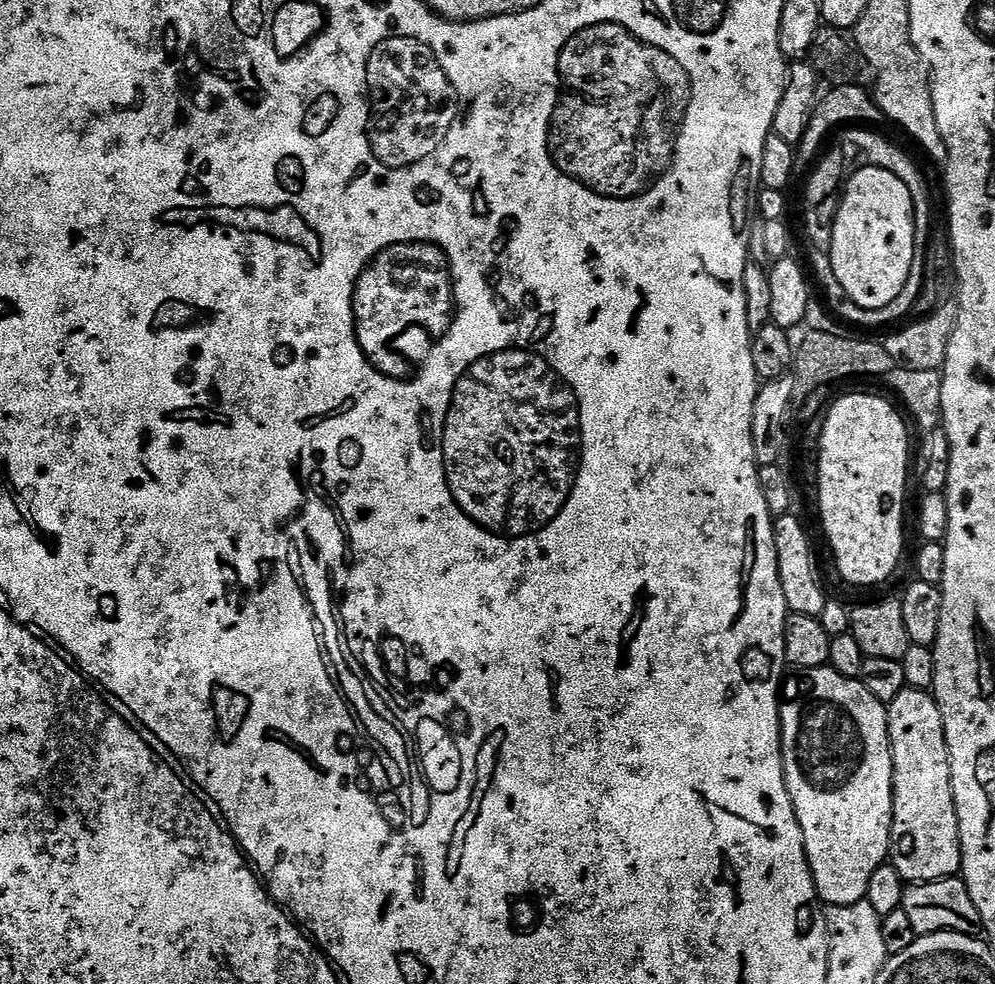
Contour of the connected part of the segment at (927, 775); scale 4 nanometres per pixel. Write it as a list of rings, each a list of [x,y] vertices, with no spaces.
[[[909,687],[886,707],[892,743],[890,862],[901,878],[912,884],[955,877],[960,872],[960,827],[940,707],[931,691]]]

